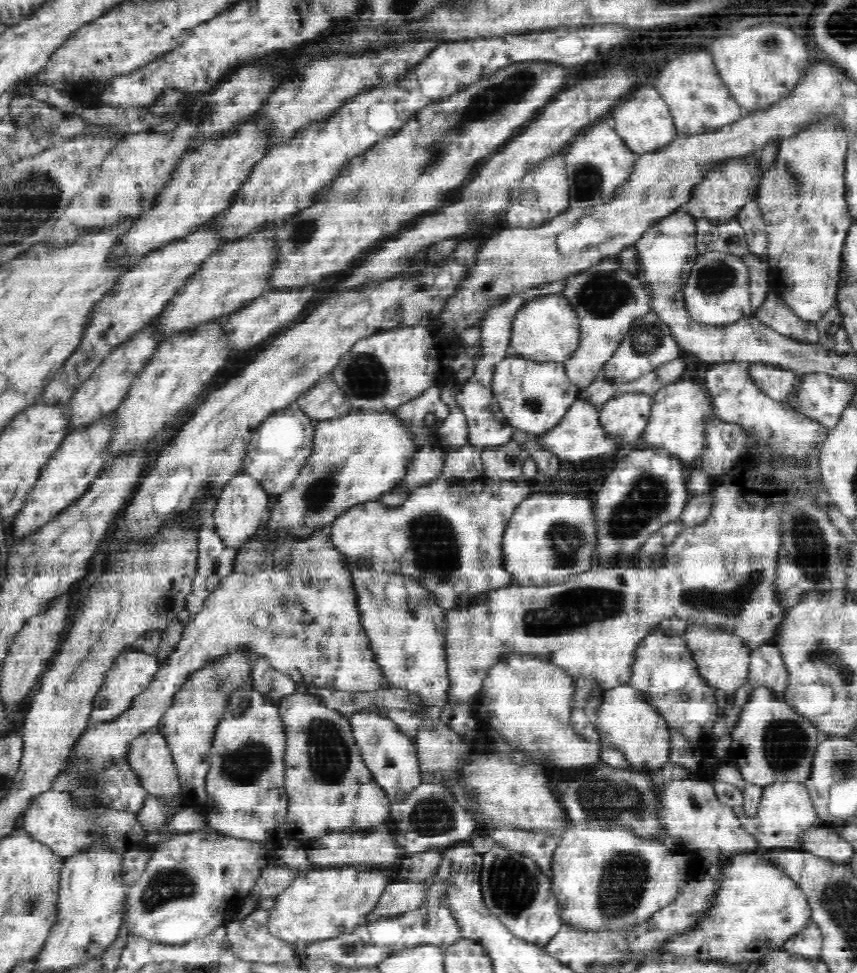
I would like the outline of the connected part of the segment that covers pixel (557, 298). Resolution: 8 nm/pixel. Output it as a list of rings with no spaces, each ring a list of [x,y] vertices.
[[[547,294],[535,299],[516,313],[512,325],[510,352],[536,362],[565,363],[580,346],[581,322],[577,310],[563,294]]]

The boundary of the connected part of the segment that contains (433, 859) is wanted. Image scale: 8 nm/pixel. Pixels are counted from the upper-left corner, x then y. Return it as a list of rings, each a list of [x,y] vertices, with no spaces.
[[[430,848],[406,856],[400,862],[399,877],[423,880],[435,876],[440,863],[443,861],[443,854],[443,849]]]

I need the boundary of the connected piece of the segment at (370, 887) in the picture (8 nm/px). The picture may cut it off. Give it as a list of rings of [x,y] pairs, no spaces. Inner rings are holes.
[[[311,867],[280,892],[268,929],[274,937],[296,944],[343,936],[370,921],[389,882],[378,868]]]

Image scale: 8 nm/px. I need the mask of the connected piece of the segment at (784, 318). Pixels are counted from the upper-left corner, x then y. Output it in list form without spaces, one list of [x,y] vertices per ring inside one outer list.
[[[770,292],[766,304],[760,308],[755,317],[786,338],[810,344],[819,342],[819,330],[816,324],[800,318],[774,292]]]

